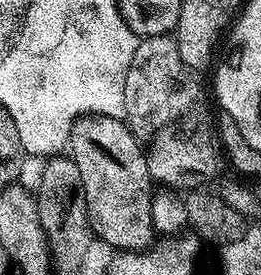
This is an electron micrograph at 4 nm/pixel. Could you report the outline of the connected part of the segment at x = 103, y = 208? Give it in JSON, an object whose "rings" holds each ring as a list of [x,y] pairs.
{"rings":[[[80,118],[71,128],[69,155],[81,171],[92,234],[112,245],[115,251],[141,253],[150,250],[157,240],[153,223],[153,182],[144,146],[131,134],[126,120]]]}

